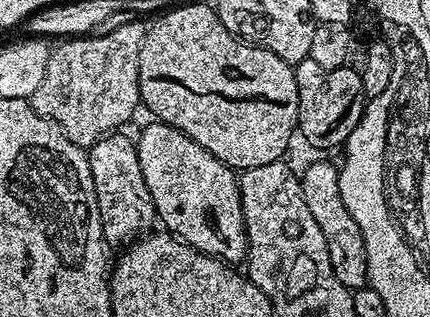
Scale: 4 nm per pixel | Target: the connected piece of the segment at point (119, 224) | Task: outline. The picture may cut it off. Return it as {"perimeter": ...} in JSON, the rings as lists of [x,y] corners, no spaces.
{"perimeter":[[[125,133],[107,134],[87,151],[91,181],[95,181],[95,197],[99,205],[101,237],[110,248],[116,249],[140,239],[152,228],[149,226],[153,219],[155,223],[151,193],[147,181],[143,181],[143,169],[139,169],[136,142],[121,134]]]}

